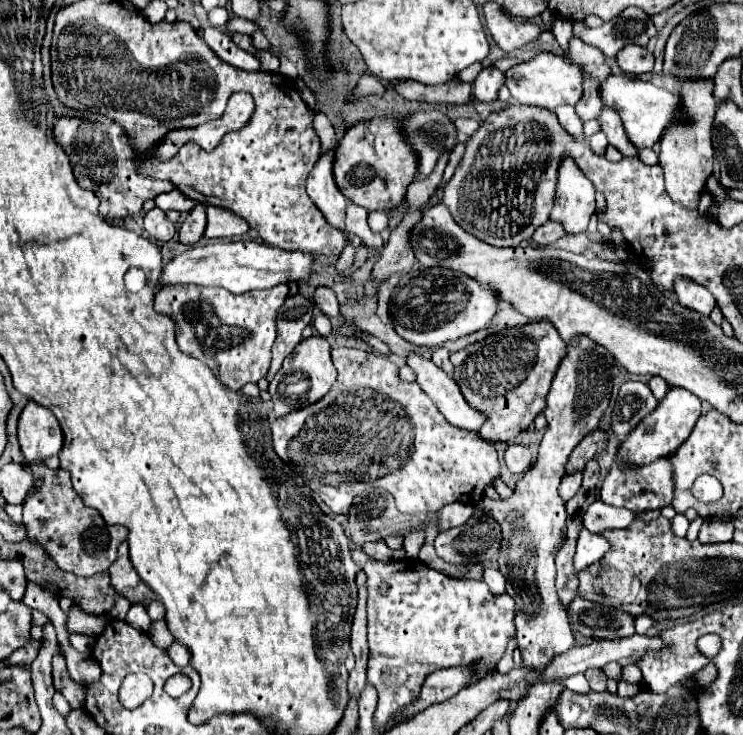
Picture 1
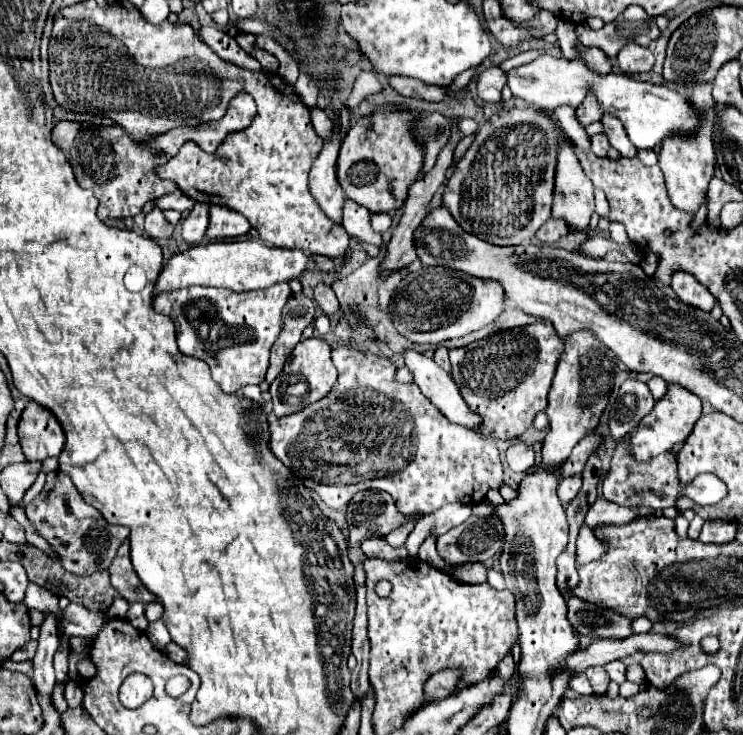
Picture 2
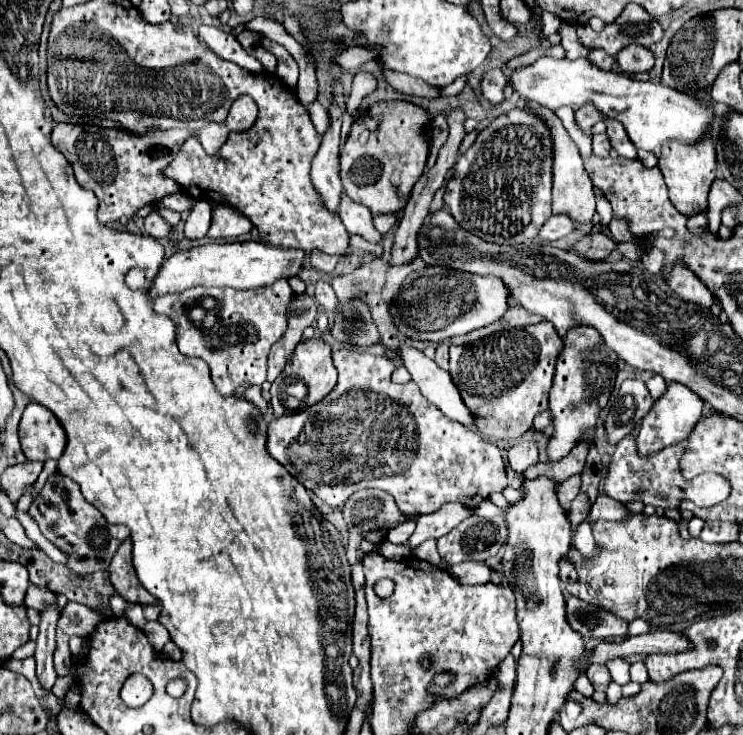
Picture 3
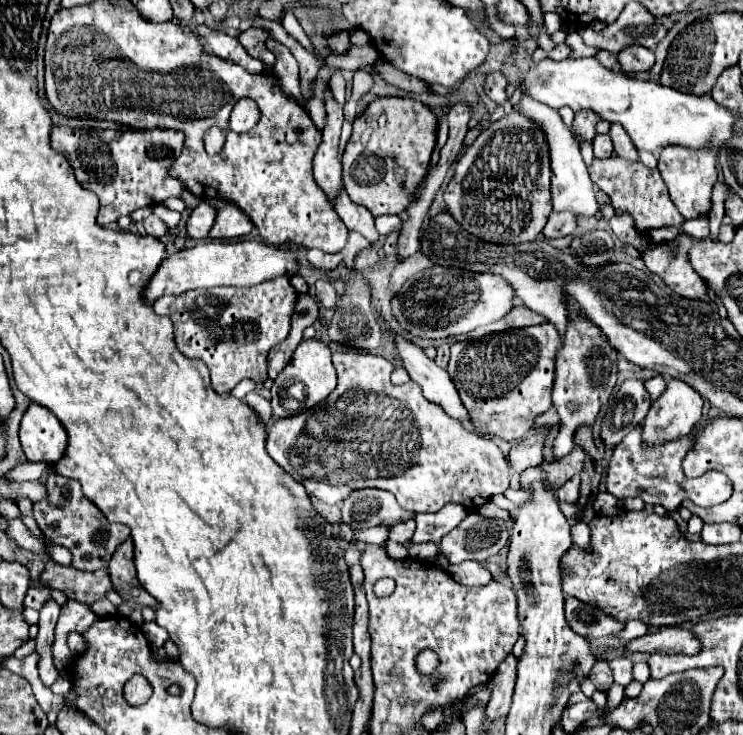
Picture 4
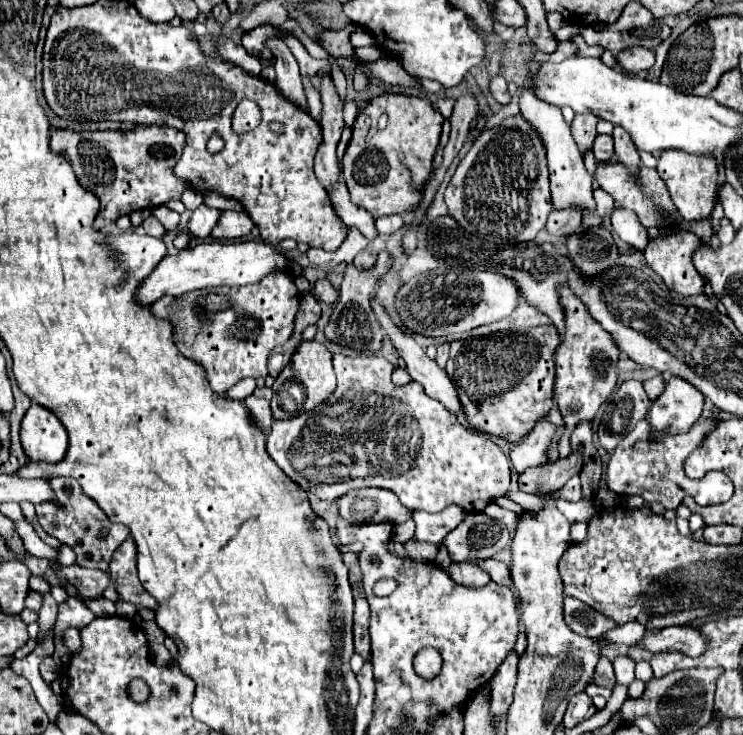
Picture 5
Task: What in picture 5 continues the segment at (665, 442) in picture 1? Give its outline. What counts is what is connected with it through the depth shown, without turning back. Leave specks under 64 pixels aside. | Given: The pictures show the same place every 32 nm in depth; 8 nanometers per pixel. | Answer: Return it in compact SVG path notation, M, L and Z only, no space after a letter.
M672 376L648 412L648 420L652 420L654 430L652 434L660 436L664 432L684 432L684 428L690 428L694 420L700 418L702 406L702 392L688 384L688 380Z

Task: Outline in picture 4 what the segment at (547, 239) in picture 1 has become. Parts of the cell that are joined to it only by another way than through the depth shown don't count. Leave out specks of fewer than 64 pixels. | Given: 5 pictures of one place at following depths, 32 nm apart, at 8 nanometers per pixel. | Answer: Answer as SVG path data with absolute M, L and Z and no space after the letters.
M552 212L548 218L548 224L544 226L544 234L548 238L562 238L568 236L576 230L578 226L578 218L572 212Z

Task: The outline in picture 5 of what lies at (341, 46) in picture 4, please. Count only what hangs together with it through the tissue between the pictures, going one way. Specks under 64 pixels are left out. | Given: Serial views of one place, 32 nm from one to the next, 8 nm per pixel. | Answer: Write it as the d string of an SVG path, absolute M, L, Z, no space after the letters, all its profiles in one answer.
M342 28L342 30L324 30L318 36L318 44L334 58L348 58L354 60L354 48L350 44L350 28Z

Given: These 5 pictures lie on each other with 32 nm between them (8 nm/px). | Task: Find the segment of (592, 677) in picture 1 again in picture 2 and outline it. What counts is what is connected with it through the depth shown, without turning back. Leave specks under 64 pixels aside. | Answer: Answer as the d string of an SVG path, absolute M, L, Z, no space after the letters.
M592 666L586 670L586 676L594 688L594 694L596 696L604 696L606 694L606 688L608 688L608 682L610 682L610 676L608 672L602 668L602 666Z

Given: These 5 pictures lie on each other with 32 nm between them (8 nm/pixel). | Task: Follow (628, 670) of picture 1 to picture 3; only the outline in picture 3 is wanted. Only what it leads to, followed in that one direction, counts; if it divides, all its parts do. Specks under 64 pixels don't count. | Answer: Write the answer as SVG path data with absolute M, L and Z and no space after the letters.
M644 662L632 664L632 668L630 668L630 678L632 678L634 682L640 682L640 684L644 684L644 682L648 680L648 670L646 670Z

